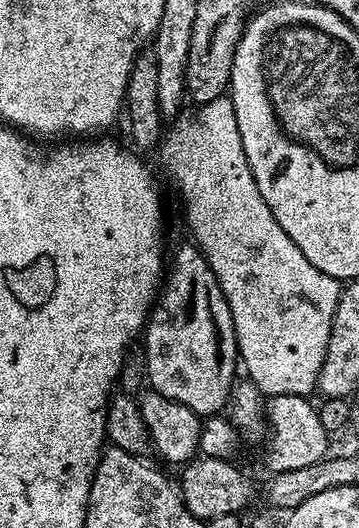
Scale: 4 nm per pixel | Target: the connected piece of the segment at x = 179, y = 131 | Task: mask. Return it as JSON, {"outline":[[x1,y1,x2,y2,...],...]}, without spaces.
{"outline":[[228,96,219,99,211,99,211,103,200,106,196,110,194,117,185,117,181,115,172,122,173,125,164,130,163,140,159,145,159,154,161,161,165,164,167,172,173,176,173,181,177,184,177,189,181,192,181,201,185,204,185,221,189,224,189,229,194,233,196,244,204,253,211,271,215,271,215,279,219,279,219,287,231,307,231,319,235,327,237,336,237,352,239,354,240,364,243,366,243,373,246,378,258,389,266,398,278,397,279,395,299,395,300,397,309,397,316,390,319,371,323,367,323,359,327,355,327,343,331,335,331,323,335,319,336,305,340,301,342,293,342,282,336,277,320,273,313,264,299,251,297,244,279,227,279,219,271,215,271,207,263,203,263,195,259,195,259,187,255,183,255,175,247,163,247,155,243,151,243,143,239,139,239,123,235,123,235,111,233,104,229,102]]}

